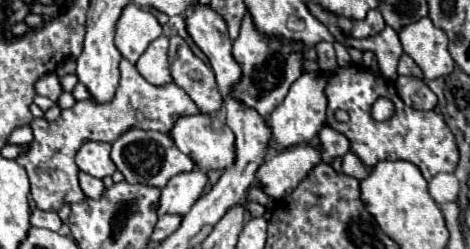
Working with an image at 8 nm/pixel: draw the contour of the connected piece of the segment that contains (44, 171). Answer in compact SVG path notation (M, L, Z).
M121 60L119 64L121 68L121 80L119 80L119 86L117 86L117 92L113 96L111 102L97 102L93 98L89 100L83 100L83 102L77 102L73 108L67 108L61 112L59 120L55 122L47 122L45 118L35 118L31 122L31 128L33 128L33 142L29 144L29 150L25 154L21 154L17 158L17 162L27 170L29 174L29 180L31 180L31 196L37 204L37 208L41 210L59 210L65 202L83 202L85 200L85 194L79 186L79 168L77 164L73 162L75 160L75 154L77 150L85 144L85 142L115 142L121 134L125 134L125 130L131 130L131 128L141 128L141 130L157 130L157 132L163 132L163 134L169 134L169 130L173 130L173 122L177 122L177 118L185 116L185 114L199 114L197 106L193 106L193 100L177 86L177 84L167 84L165 88L163 86L155 86L155 84L149 84L133 64L129 64L127 60Z

